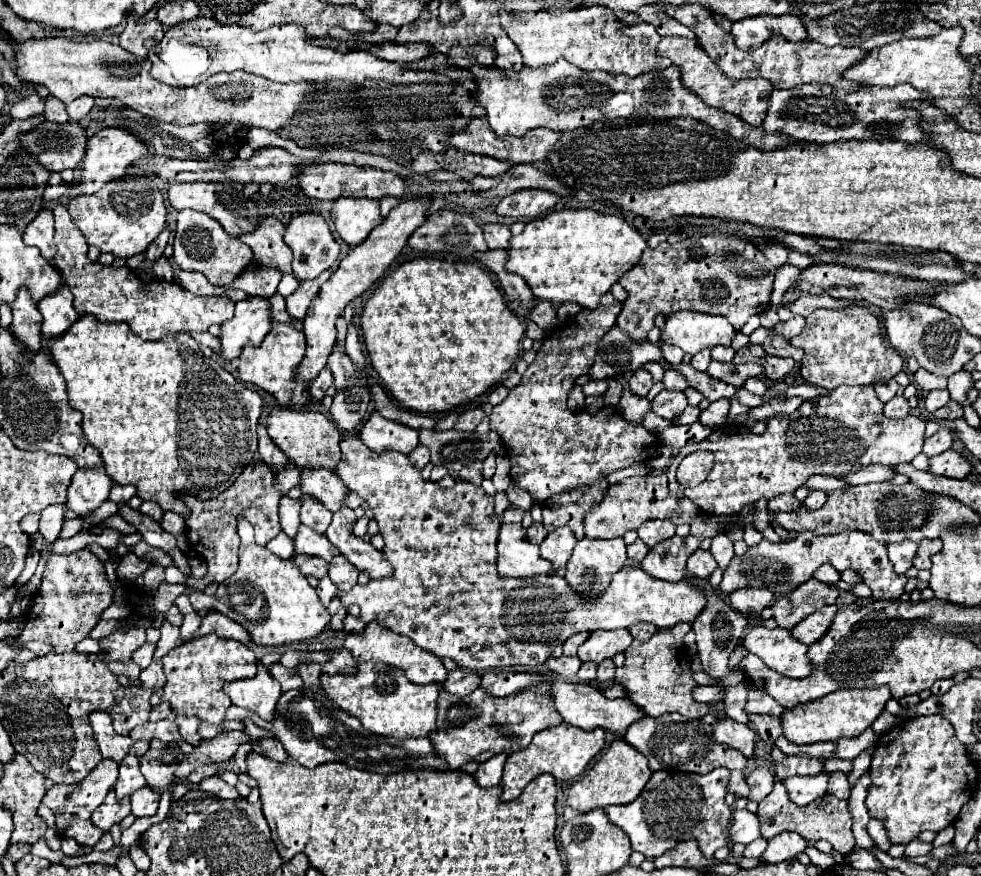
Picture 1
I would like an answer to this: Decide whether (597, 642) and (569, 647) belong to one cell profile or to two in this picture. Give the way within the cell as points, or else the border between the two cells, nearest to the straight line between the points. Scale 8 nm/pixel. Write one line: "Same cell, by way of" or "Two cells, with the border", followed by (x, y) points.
Two cells, with the border (577, 656), (580, 645), (583, 645), (584, 641), (588, 639), (588, 637), (590, 636), (590, 632)

